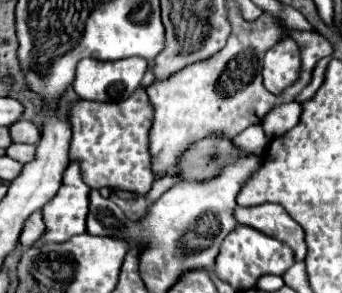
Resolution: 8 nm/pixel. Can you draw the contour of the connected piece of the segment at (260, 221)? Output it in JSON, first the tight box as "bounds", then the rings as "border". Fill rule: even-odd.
{"bounds":[234,204,306,260],"border":[[[264,204],[264,206],[254,206],[254,208],[236,208],[234,212],[238,224],[252,226],[272,238],[278,238],[280,242],[286,242],[294,254],[296,260],[306,258],[306,242],[304,242],[304,230],[300,228],[298,222],[290,218],[290,214],[276,204]]]}

